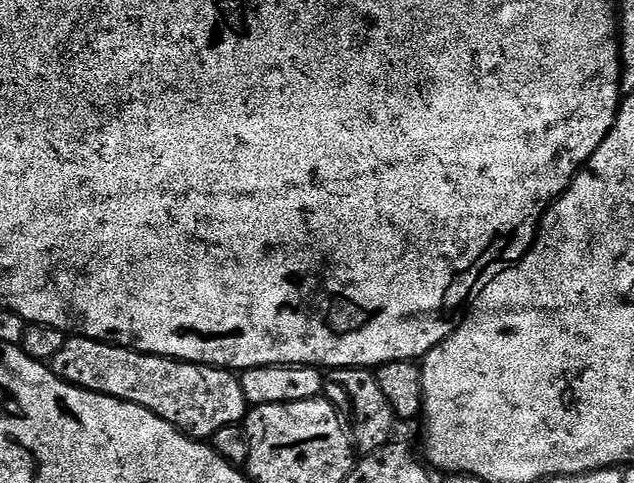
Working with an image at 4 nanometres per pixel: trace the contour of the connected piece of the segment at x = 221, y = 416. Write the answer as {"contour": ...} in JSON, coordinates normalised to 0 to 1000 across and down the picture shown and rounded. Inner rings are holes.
{"contour":[[[128,696],[106,698],[101,720],[88,729],[88,737],[76,756],[88,781],[101,787],[109,799],[123,799],[128,807],[144,807],[153,816],[221,836],[246,853],[252,870],[265,870],[265,878],[271,878],[279,890],[314,911],[336,909],[338,899],[355,882],[377,880],[391,855],[380,781],[349,758],[315,758],[311,749],[282,749],[279,741],[224,733],[219,725],[203,725],[199,716],[178,716],[175,708],[153,708],[150,700]]]}

